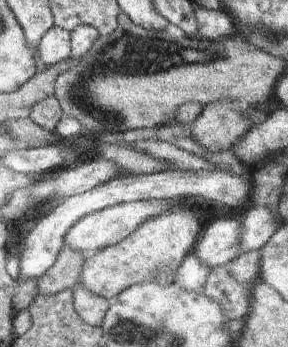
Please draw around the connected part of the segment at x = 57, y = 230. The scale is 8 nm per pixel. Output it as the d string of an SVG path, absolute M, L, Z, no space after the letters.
M170 169L152 174L123 173L91 191L65 198L57 208L53 208L39 219L35 227L25 236L25 245L20 257L20 275L16 281L19 283L21 280L39 279L55 263L58 253L64 246L65 234L73 227L73 224L83 216L103 208L141 200L196 197L206 204L217 201L217 203L231 207L231 209L243 209L243 207L250 206L251 193L251 180L243 176L228 174L223 170L183 171Z

